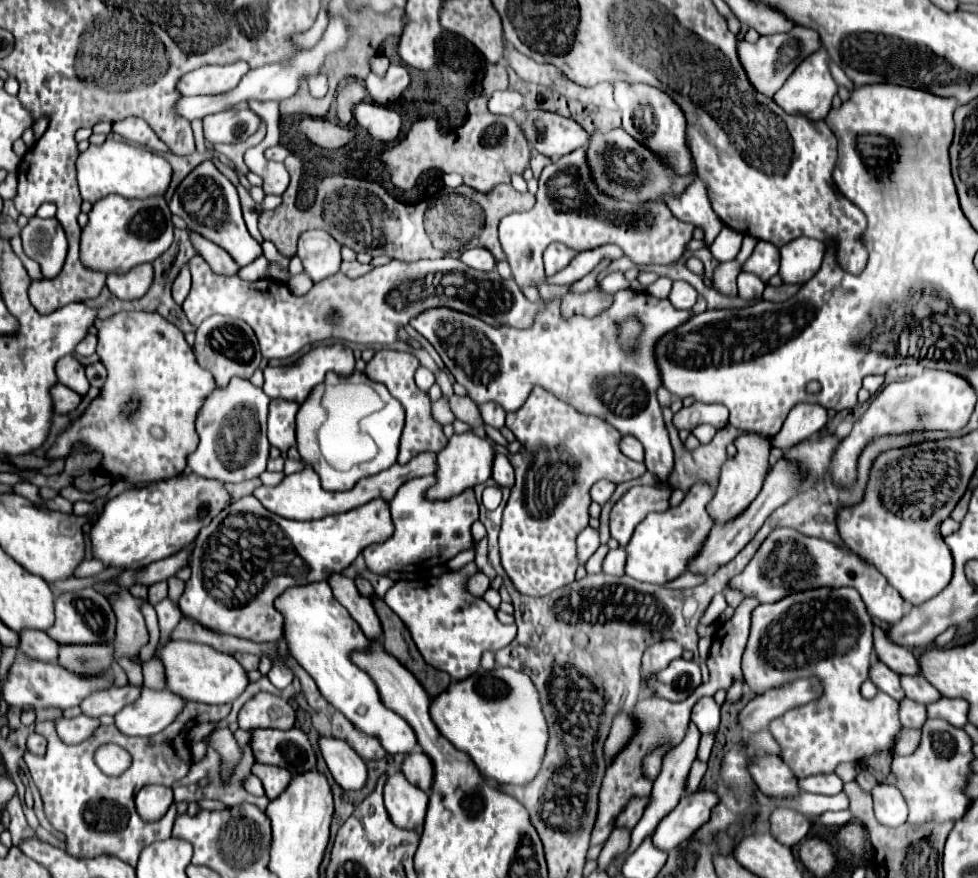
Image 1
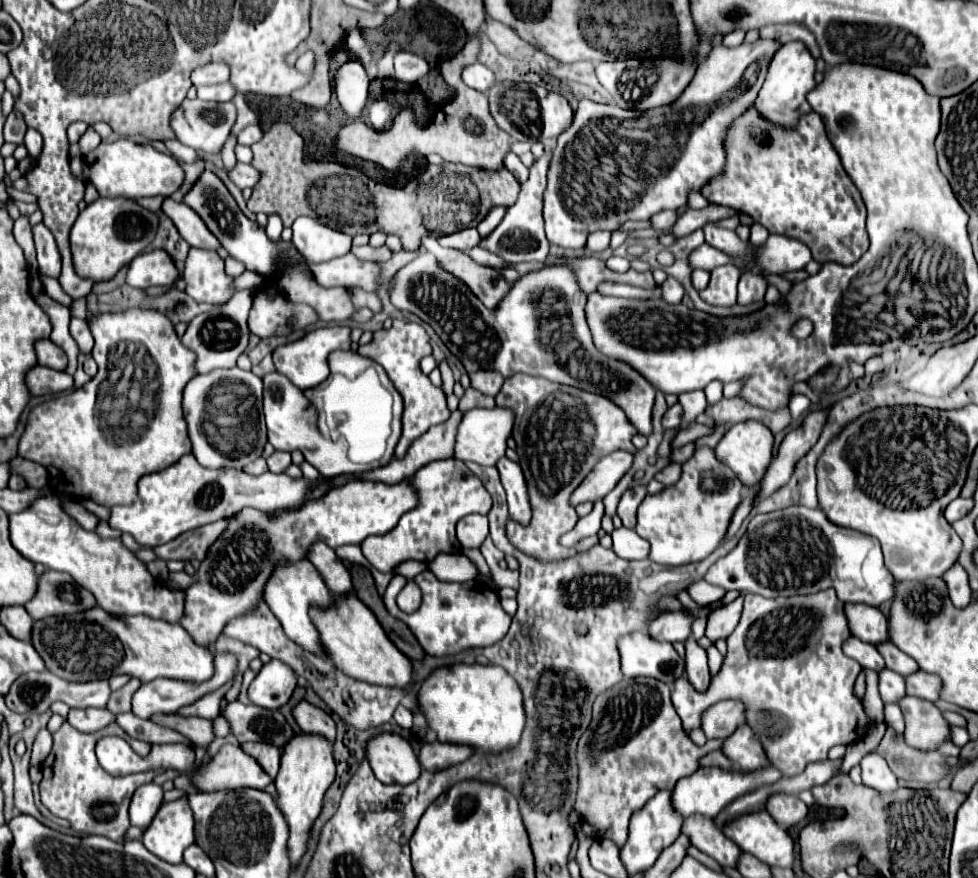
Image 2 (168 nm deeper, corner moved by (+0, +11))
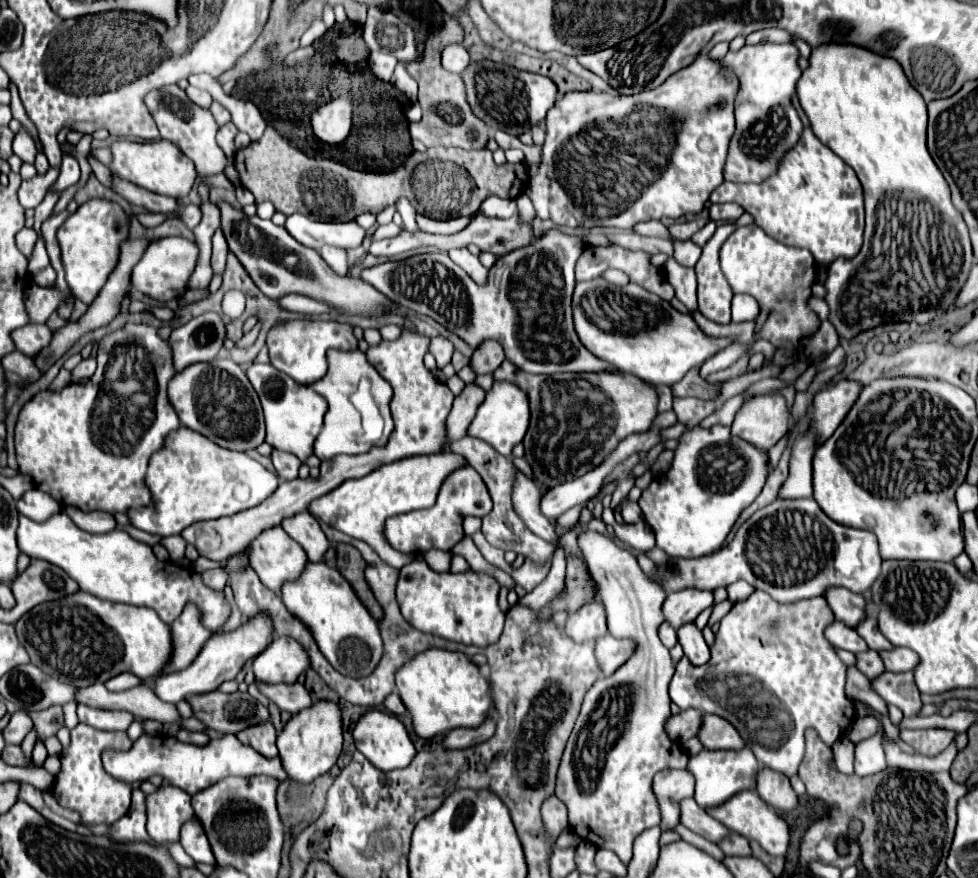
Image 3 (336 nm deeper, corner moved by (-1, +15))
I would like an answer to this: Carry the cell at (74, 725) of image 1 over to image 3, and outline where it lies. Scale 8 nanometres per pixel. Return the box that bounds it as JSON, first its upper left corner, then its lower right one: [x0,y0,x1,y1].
[78,704,136,732]

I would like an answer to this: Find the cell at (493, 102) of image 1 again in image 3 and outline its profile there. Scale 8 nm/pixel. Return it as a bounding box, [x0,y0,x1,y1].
[442,44,470,74]

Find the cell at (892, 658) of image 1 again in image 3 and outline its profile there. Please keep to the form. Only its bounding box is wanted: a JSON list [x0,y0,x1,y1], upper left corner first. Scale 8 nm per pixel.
[824,588,866,628]

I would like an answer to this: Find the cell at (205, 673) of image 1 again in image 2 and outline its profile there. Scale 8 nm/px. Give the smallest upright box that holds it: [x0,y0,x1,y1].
[33,606,215,682]

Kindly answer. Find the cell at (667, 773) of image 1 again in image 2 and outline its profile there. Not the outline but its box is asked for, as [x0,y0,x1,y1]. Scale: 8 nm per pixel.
[671,588,871,776]

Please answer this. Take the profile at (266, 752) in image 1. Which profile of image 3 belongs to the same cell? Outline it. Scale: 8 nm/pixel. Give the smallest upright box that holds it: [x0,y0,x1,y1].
[186,690,268,734]

